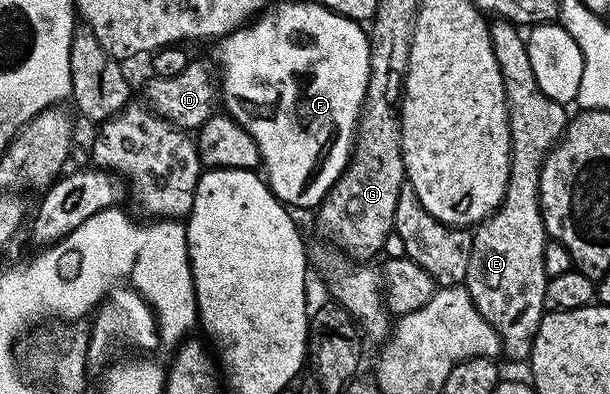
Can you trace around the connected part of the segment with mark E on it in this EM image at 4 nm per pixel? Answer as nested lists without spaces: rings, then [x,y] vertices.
[[[495,19],[490,22],[493,55],[497,59],[497,67],[501,71],[501,79],[507,96],[507,118],[511,124],[511,166],[509,167],[509,183],[505,187],[505,195],[498,209],[474,226],[471,239],[471,258],[467,268],[465,288],[473,299],[477,311],[497,331],[502,356],[511,361],[526,362],[531,355],[531,340],[537,335],[537,327],[545,312],[545,287],[549,270],[547,270],[547,245],[549,238],[543,222],[543,212],[539,206],[539,184],[541,169],[553,146],[559,141],[567,129],[569,113],[562,105],[558,105],[541,87],[537,87],[537,78],[533,75],[533,67],[529,64],[527,41],[520,30],[510,20]]]

